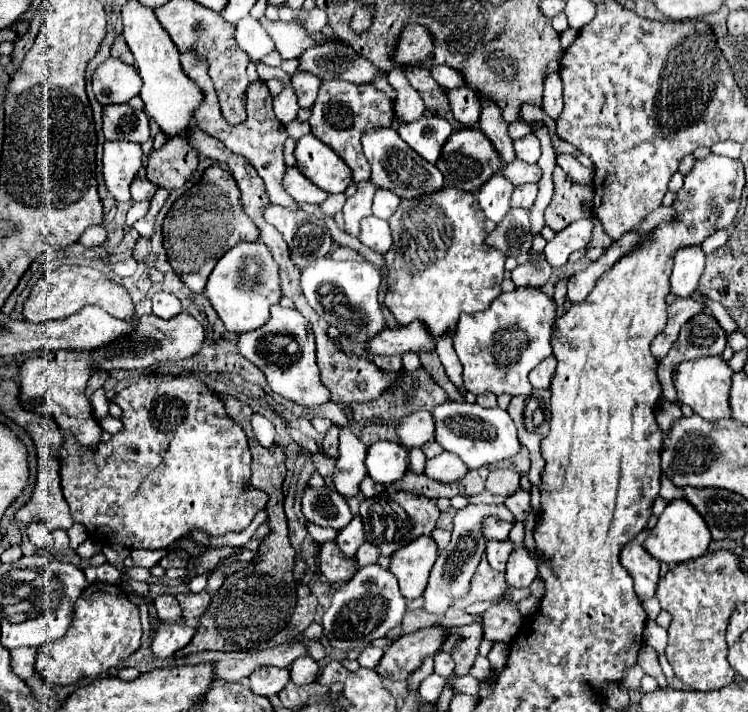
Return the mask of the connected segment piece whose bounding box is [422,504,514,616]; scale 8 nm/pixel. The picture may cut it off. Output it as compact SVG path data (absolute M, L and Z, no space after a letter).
M468 504L464 510L458 510L458 514L454 516L452 540L444 550L438 552L438 560L432 566L428 586L422 594L422 598L424 598L422 608L426 612L442 616L448 608L452 608L452 604L456 600L462 600L466 596L466 592L470 590L470 580L472 580L476 566L480 564L480 558L486 550L486 546L484 546L486 538L482 536L482 518L486 514L492 514L500 520L506 520L506 522L514 522L514 516L510 516L510 510L504 504L500 504L500 506L496 506L496 504Z

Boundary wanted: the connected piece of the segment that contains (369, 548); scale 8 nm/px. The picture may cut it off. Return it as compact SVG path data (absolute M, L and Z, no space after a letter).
M364 542L358 552L356 552L356 560L358 560L358 566L368 566L368 564L374 564L378 560L380 552L378 548L374 548L374 544L370 542Z

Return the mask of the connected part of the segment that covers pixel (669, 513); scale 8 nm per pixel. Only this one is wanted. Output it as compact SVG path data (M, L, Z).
M670 500L668 506L664 508L664 512L658 516L656 526L650 530L650 534L642 546L648 554L652 554L660 562L680 564L680 562L706 554L710 540L712 540L710 530L706 526L706 522L702 520L702 516L696 512L696 508L686 500Z

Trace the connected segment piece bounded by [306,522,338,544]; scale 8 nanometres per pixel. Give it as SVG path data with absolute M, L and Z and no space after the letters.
M307 522L306 526L309 528L309 533L311 533L312 538L321 544L324 542L334 541L338 534L338 531L333 528L323 528L310 522Z

